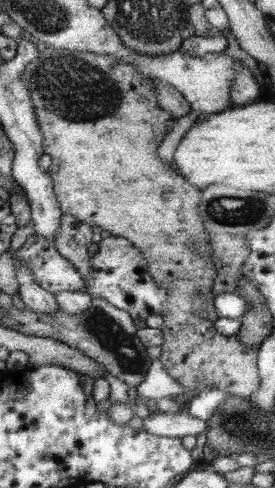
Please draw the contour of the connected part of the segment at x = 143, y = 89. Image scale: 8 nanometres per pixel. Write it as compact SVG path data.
M44 43L36 46L39 56L26 64L20 79L30 91L36 123L43 135L44 153L52 157L48 171L62 213L77 217L95 230L104 229L110 231L112 236L126 238L142 251L149 275L167 290L167 303L161 313L163 342L160 344L159 360L174 380L180 382L192 396L210 389L220 389L232 396L249 398L259 391L259 348L246 347L237 339L237 335L221 335L214 329L214 322L194 315L193 297L213 301L212 288L218 280L217 268L211 259L211 235L196 213L202 189L190 185L182 174L174 171L175 167L168 167L162 157L156 155L172 116L158 105L152 81L142 76L142 72L138 72L132 64L116 61L115 57L86 51L72 53Z

